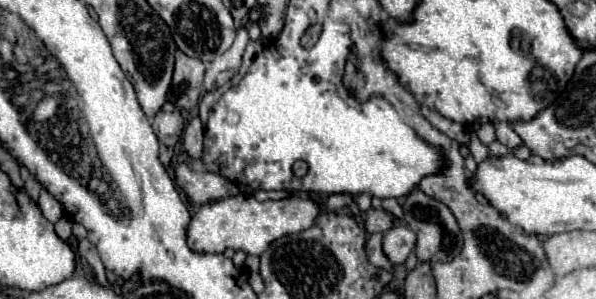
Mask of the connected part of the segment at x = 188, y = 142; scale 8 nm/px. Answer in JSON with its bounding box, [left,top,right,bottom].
[183,119,203,159]

